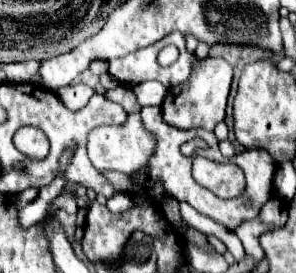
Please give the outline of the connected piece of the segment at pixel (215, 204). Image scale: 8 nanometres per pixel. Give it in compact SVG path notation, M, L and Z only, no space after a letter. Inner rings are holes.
M143 107L141 111L141 117L143 117L143 125L145 129L149 129L151 133L157 135L159 139L159 145L155 149L155 155L151 157L149 165L143 167L141 171L133 173L133 179L137 179L141 185L145 187L153 187L155 181L163 181L165 185L165 191L169 195L173 195L177 201L187 201L191 207L195 207L199 213L211 217L215 223L221 223L225 225L229 231L235 231L241 221L247 221L247 219L255 219L261 211L261 207L271 199L271 189L273 189L273 173L275 173L275 161L271 161L271 155L265 151L265 149L245 149L241 153L237 153L233 159L221 155L219 151L219 141L215 137L213 131L205 131L205 129L191 129L191 131L181 131L181 129L175 129L171 125L167 125L163 121L163 113L161 113L161 107ZM193 137L203 137L207 143L209 143L209 149L201 151L199 155L211 159L211 161L217 161L217 163L227 163L227 161L233 161L235 165L239 165L245 173L245 179L247 179L247 187L245 191L235 197L235 199L219 199L215 193L203 189L203 185L199 185L195 179L193 179L193 173L191 173L191 167L193 167L193 157L185 157L181 155L179 151L179 145L183 141L189 141Z

